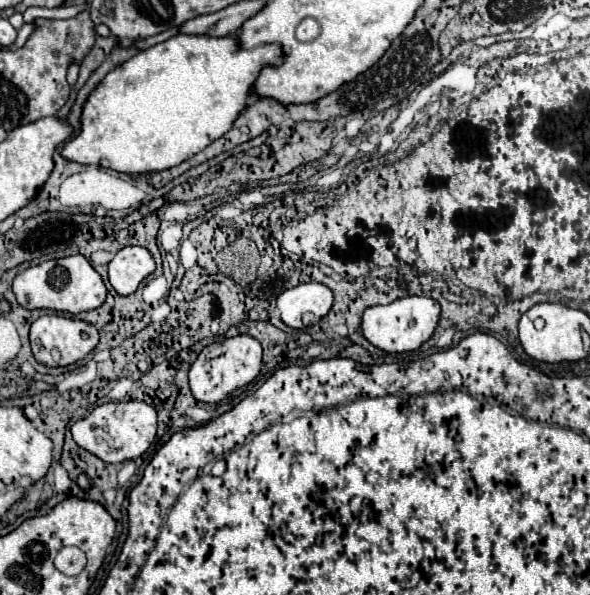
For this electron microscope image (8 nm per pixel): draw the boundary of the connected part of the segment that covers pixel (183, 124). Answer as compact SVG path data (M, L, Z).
M177 34L167 42L137 52L99 82L83 106L79 134L63 146L61 156L77 164L101 166L125 174L169 170L221 138L243 110L243 104L251 94L251 84L259 76L261 68L281 64L281 60L281 48L277 44L239 50L237 40L229 36L209 38Z

